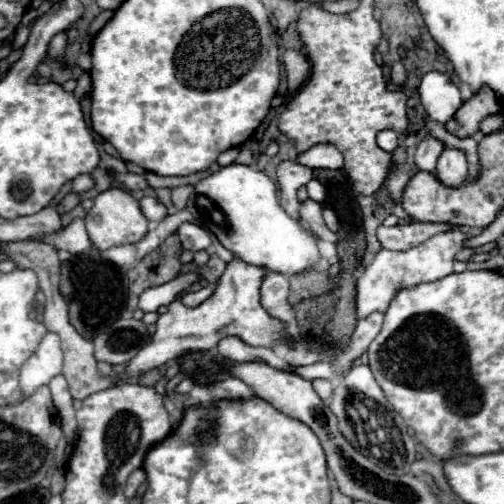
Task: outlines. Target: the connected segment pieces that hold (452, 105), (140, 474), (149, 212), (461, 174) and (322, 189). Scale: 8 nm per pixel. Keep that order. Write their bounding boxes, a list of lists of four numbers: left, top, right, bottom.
[[418,70,462,124],[124,468,146,498],[140,196,168,220],[436,148,468,186],[306,180,326,202]]

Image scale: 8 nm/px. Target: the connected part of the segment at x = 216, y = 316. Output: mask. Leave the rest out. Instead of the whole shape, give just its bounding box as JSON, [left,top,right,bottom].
[118,258,302,380]

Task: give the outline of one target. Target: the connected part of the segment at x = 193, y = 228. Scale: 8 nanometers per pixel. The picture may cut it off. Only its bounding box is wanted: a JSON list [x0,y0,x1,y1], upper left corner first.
[178,224,212,252]

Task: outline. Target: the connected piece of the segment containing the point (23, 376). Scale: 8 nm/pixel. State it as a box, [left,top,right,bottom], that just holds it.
[18,332,62,398]

